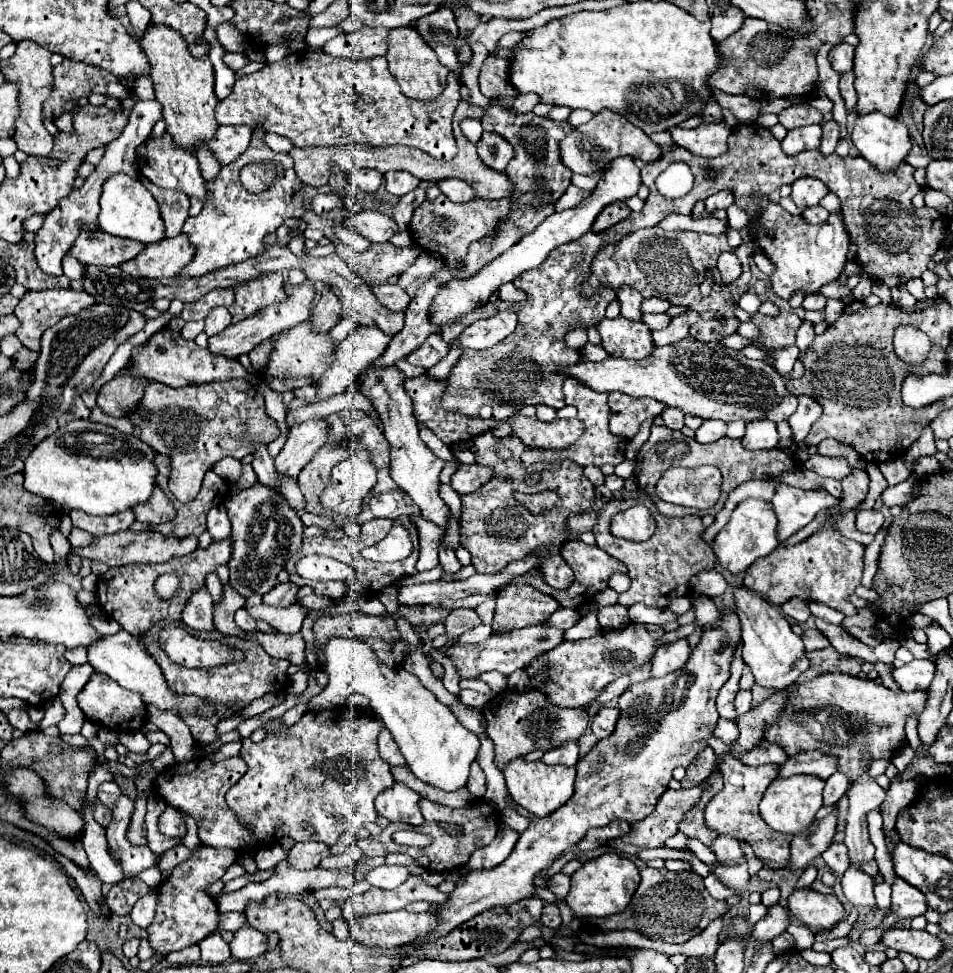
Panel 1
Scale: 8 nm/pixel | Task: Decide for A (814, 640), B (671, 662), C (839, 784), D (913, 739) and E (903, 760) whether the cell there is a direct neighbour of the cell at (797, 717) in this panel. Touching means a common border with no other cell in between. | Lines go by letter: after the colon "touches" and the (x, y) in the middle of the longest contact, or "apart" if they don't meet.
A: apart
B: apart
C: touches (844, 774)
D: touches (904, 729)
E: touches (897, 750)

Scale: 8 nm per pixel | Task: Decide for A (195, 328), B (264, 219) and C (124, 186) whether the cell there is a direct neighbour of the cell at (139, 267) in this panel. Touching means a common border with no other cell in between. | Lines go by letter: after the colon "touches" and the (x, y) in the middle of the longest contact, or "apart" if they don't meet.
A: apart
B: touches (193, 252)
C: touches (155, 242)

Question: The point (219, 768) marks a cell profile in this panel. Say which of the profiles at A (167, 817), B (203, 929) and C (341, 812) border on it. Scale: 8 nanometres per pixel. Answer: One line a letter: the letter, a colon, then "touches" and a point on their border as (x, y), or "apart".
A: touches (175, 808)
B: touches (221, 846)
C: touches (232, 811)

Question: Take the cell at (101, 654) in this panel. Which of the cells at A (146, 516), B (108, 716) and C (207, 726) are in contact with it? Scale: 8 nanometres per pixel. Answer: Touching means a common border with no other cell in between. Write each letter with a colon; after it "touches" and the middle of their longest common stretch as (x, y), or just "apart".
A: apart
B: touches (123, 687)
C: touches (202, 717)

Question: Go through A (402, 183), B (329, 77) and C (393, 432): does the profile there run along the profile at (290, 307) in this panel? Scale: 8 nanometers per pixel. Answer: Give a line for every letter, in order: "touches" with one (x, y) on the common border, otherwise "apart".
A: apart
B: apart
C: apart

